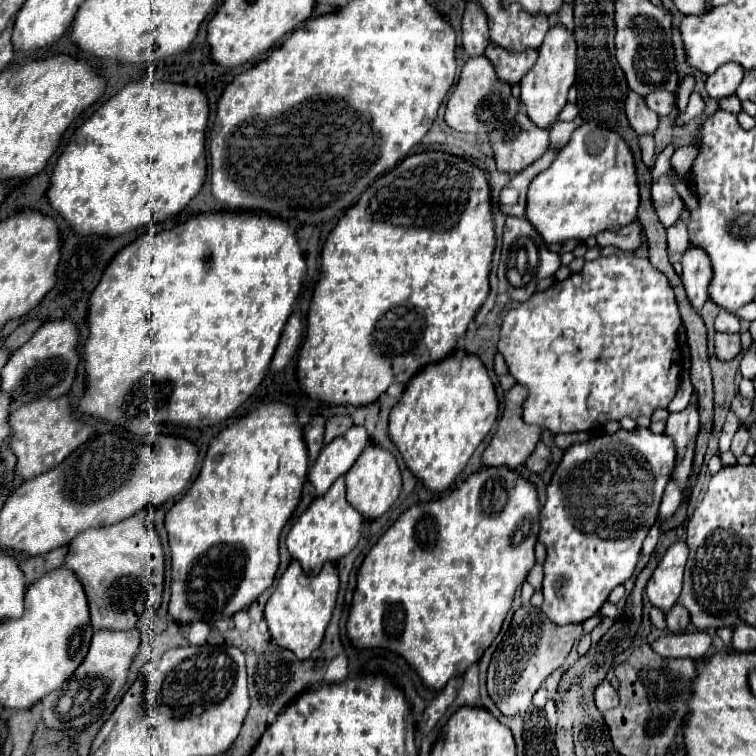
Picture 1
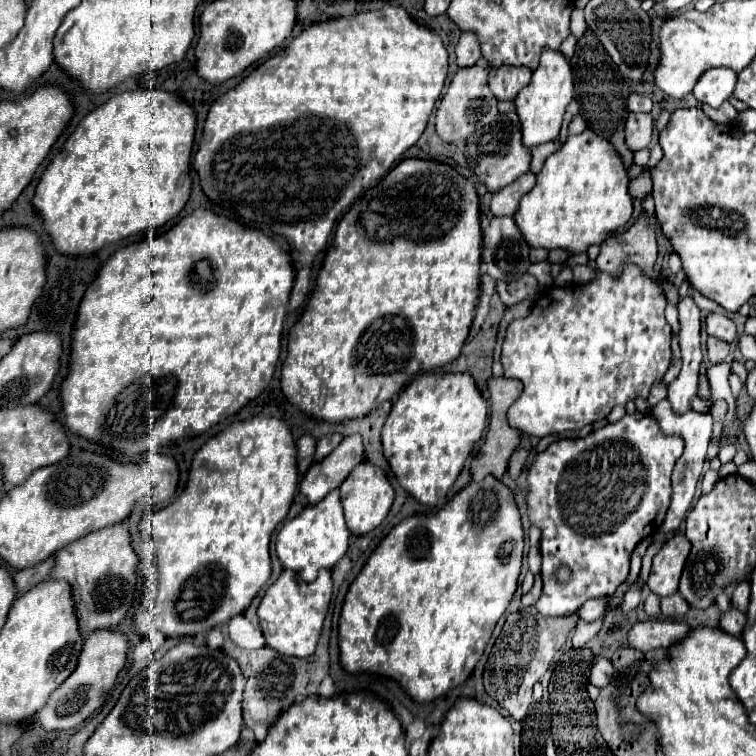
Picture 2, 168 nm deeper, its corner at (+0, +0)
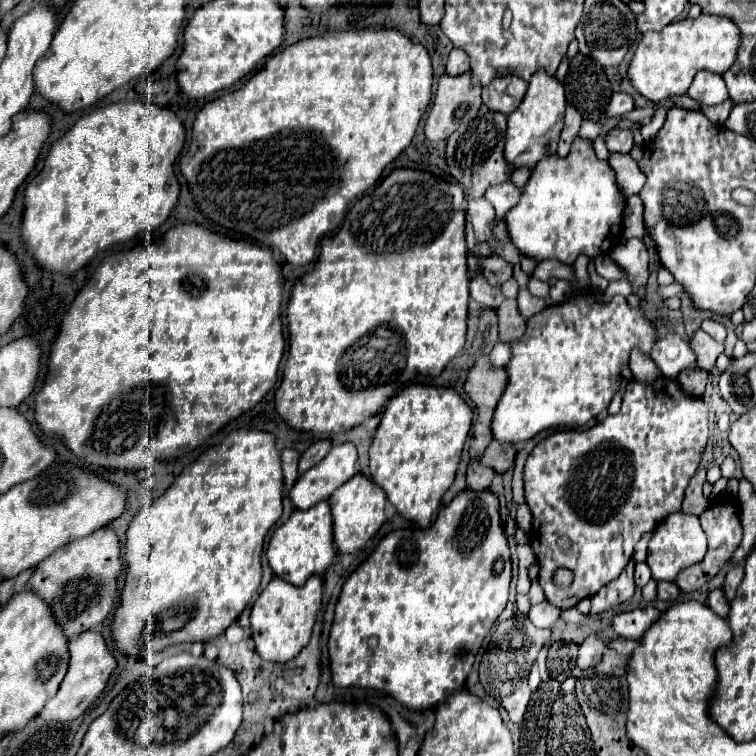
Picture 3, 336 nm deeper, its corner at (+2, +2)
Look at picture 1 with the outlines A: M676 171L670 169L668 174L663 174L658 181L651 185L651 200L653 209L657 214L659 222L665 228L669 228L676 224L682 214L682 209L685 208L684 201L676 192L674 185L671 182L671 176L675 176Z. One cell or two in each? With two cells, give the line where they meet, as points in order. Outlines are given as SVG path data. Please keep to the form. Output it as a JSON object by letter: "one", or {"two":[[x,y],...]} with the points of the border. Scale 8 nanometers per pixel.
{"A":"one"}

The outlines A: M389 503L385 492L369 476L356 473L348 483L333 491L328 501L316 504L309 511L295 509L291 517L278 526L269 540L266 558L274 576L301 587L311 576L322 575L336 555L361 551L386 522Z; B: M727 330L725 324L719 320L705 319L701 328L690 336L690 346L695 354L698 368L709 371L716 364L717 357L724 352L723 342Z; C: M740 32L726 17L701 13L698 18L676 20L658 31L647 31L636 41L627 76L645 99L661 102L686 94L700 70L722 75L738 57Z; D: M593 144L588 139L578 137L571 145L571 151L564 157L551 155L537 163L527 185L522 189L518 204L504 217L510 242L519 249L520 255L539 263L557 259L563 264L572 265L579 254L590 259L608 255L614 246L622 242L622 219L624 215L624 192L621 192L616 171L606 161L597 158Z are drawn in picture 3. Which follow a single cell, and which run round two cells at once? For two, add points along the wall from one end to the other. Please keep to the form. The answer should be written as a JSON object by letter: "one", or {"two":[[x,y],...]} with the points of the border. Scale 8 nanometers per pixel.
{"A":{"two":[[328,501],[333,522],[333,544],[336,554]]},"B":{"two":[[700,330],[703,330],[722,343]]},"C":"one","D":"one"}

